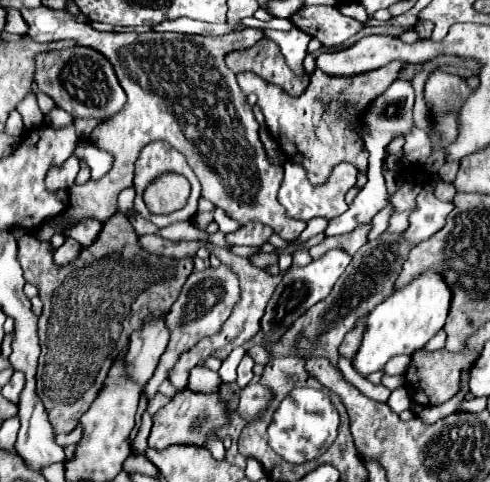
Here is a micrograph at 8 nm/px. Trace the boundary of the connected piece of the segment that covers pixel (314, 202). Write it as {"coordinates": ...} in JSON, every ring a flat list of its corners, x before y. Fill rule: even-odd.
{"coordinates":[[285,163,285,179,281,183,279,189,279,203,287,209,287,215,293,219,301,219,301,221,309,221,315,217,323,217,323,219,333,219,337,215,341,215,343,211,347,211,347,203,345,203,345,193,355,185,357,179,357,169,351,163,341,163,337,165,337,169,333,169,329,181,321,187,309,185,309,179,305,177,305,171,299,165,293,163]]}

